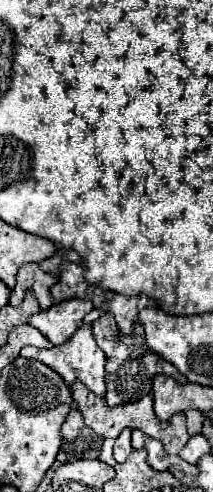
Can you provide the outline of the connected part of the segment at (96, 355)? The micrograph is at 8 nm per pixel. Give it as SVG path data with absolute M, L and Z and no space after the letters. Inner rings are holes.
M83 324L67 342L63 342L59 346L53 346L49 350L35 350L35 346L25 346L21 350L21 356L39 360L39 362L51 366L57 374L63 376L63 380L67 384L73 384L75 380L81 380L91 392L95 392L99 396L105 394L105 354L103 354L103 350L99 350L99 346L95 342L91 324Z

